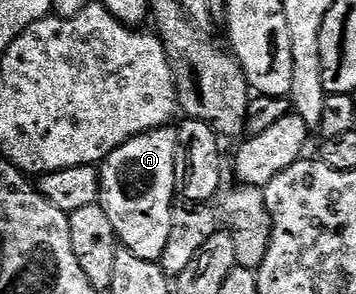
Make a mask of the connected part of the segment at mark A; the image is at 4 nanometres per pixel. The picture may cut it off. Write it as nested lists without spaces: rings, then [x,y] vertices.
[[[167,125],[134,136],[107,154],[98,169],[98,205],[110,216],[119,245],[134,252],[134,256],[142,256],[142,260],[159,262],[166,240],[170,240],[172,208],[177,197],[176,130]]]

